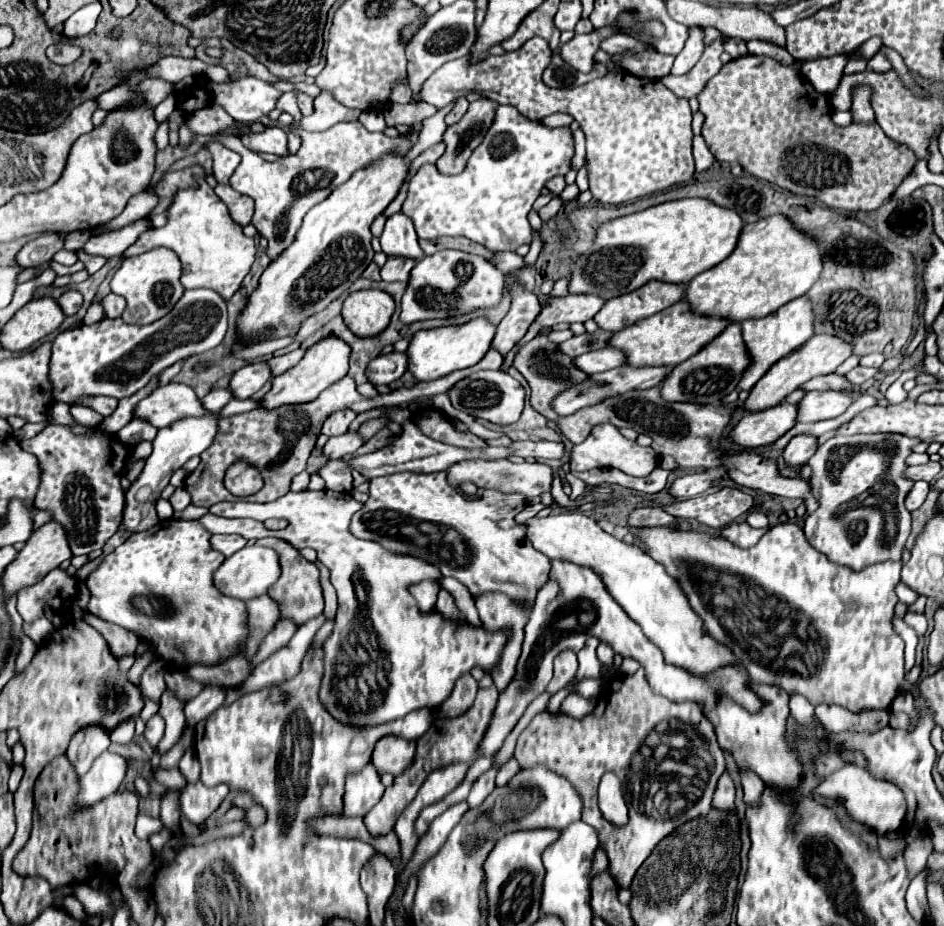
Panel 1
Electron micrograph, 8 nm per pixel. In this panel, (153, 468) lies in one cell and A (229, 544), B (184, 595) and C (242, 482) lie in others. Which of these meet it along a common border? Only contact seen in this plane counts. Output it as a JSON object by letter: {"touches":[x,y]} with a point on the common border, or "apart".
{"A":"apart","B":{"touches":[147,529]},"C":"apart"}

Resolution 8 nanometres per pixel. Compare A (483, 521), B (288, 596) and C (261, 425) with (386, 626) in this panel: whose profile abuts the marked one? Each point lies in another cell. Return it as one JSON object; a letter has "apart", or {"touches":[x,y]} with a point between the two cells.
{"A":{"touches":[390,549]},"B":{"touches":[290,543]},"C":{"touches":[264,502]}}

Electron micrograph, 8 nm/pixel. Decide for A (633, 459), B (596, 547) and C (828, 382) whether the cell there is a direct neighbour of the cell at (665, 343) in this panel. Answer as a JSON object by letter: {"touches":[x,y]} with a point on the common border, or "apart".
{"A":"apart","B":"apart","C":"apart"}

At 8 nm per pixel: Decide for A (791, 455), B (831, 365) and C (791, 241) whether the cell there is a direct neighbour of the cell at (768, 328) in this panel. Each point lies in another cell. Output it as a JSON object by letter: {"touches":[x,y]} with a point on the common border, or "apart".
{"A":"apart","B":{"touches":[779,359]},"C":{"touches":[774,311]}}

